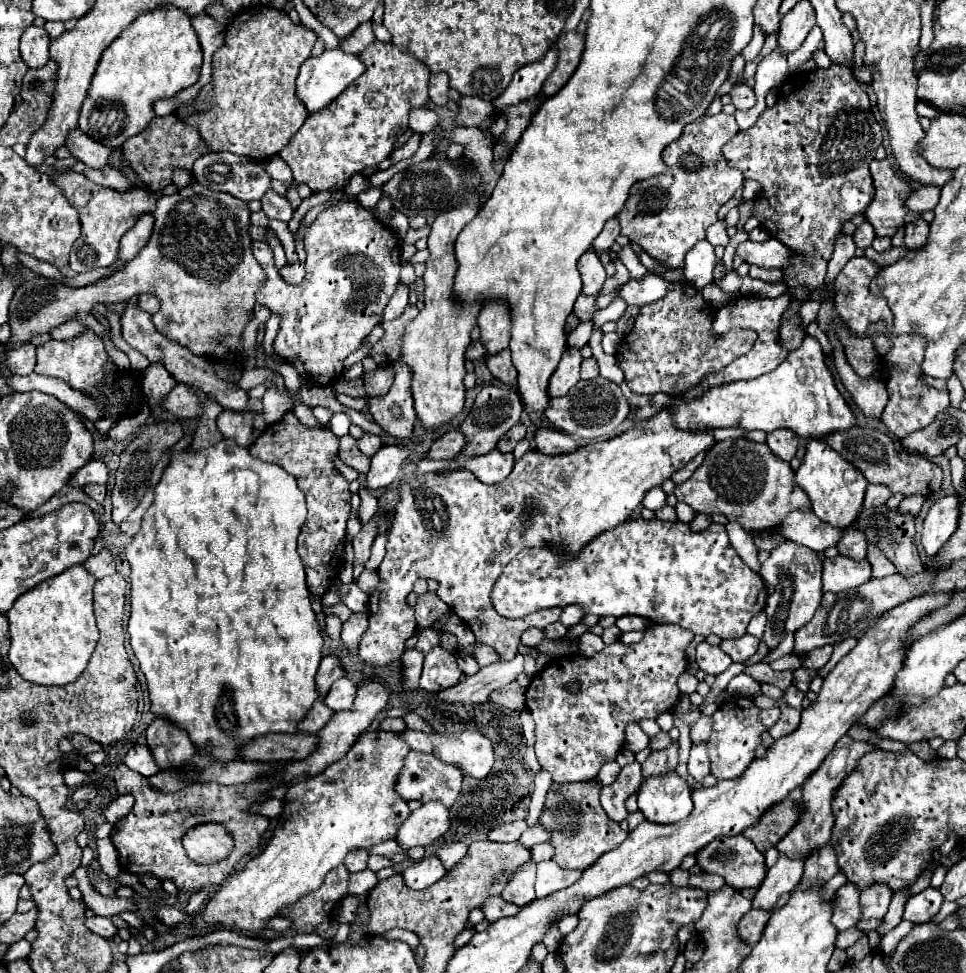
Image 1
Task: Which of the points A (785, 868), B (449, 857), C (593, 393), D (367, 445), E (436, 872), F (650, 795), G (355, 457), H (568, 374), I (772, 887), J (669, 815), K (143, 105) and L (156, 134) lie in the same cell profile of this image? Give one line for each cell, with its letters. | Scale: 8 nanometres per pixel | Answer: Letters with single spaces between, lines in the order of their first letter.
A I
B
C
D
E
F J
G
H
K
L

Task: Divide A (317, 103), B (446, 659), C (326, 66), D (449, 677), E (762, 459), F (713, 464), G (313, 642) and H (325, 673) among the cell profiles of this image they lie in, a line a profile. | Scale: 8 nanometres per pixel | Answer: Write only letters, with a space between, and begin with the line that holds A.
A C
B D
E F
G
H

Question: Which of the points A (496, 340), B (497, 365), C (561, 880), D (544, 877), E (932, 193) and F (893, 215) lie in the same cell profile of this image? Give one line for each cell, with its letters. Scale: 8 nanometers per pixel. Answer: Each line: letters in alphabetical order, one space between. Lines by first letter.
A
B
C D
E
F

